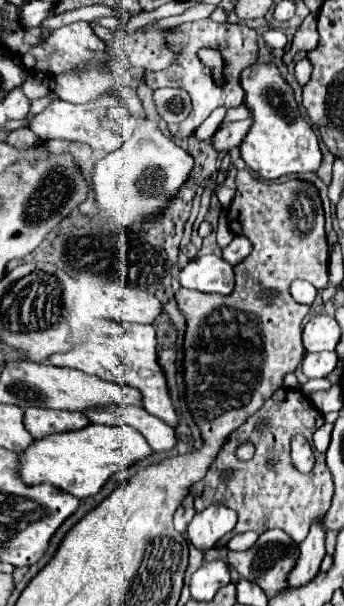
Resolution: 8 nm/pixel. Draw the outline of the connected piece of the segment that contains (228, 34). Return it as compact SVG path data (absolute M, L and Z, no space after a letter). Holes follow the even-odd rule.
M201 19L201 21L191 21L191 23L181 23L177 25L171 33L165 35L165 47L175 47L175 61L165 67L163 71L145 71L145 83L155 89L155 87L183 87L191 101L193 109L189 117L181 123L171 123L167 129L171 131L173 137L191 137L193 131L203 123L213 109L217 107L237 107L243 103L243 89L239 87L239 73L253 65L259 57L259 45L257 45L257 31L243 25L243 23L215 23L213 19ZM199 49L215 49L223 55L225 69L223 69L223 85L217 85L213 81L211 69L197 57Z

